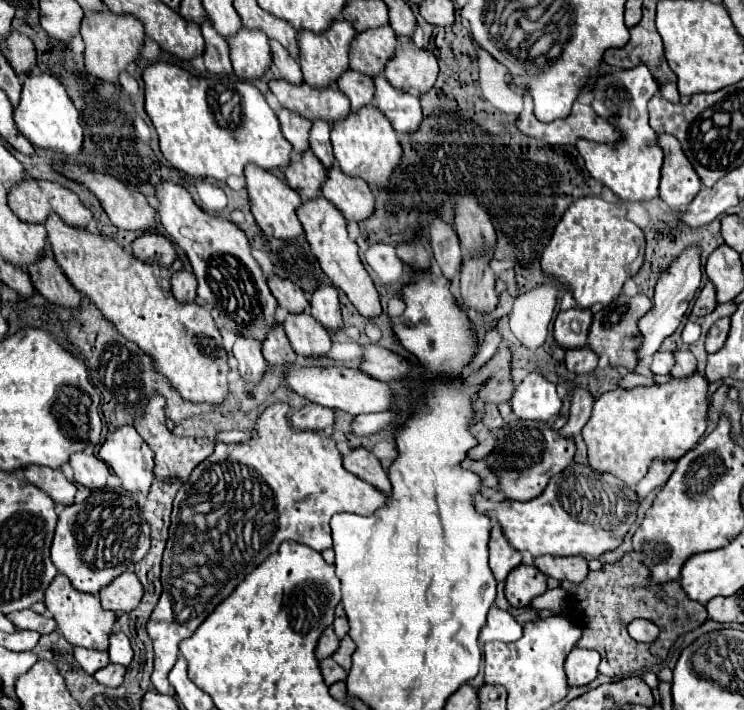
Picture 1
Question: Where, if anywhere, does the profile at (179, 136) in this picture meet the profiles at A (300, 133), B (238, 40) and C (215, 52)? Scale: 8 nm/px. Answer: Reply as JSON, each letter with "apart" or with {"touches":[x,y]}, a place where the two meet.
{"A":{"touches":[283,134]},"B":{"touches":[240,78]},"C":{"touches":[220,74]}}

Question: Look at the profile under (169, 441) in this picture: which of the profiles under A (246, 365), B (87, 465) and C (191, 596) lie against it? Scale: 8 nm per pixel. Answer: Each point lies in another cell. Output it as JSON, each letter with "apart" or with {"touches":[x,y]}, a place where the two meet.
{"A":"apart","B":"apart","C":{"touches":[201,462]}}

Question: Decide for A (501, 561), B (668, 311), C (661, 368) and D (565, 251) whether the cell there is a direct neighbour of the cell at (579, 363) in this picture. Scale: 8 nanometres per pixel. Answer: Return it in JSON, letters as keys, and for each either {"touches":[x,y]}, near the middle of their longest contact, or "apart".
{"A":"apart","B":"apart","C":"apart","D":"apart"}

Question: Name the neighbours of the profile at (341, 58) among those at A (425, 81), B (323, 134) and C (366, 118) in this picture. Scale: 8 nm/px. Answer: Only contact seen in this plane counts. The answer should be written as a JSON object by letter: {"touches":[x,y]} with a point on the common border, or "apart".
{"A":"apart","B":"apart","C":"apart"}

